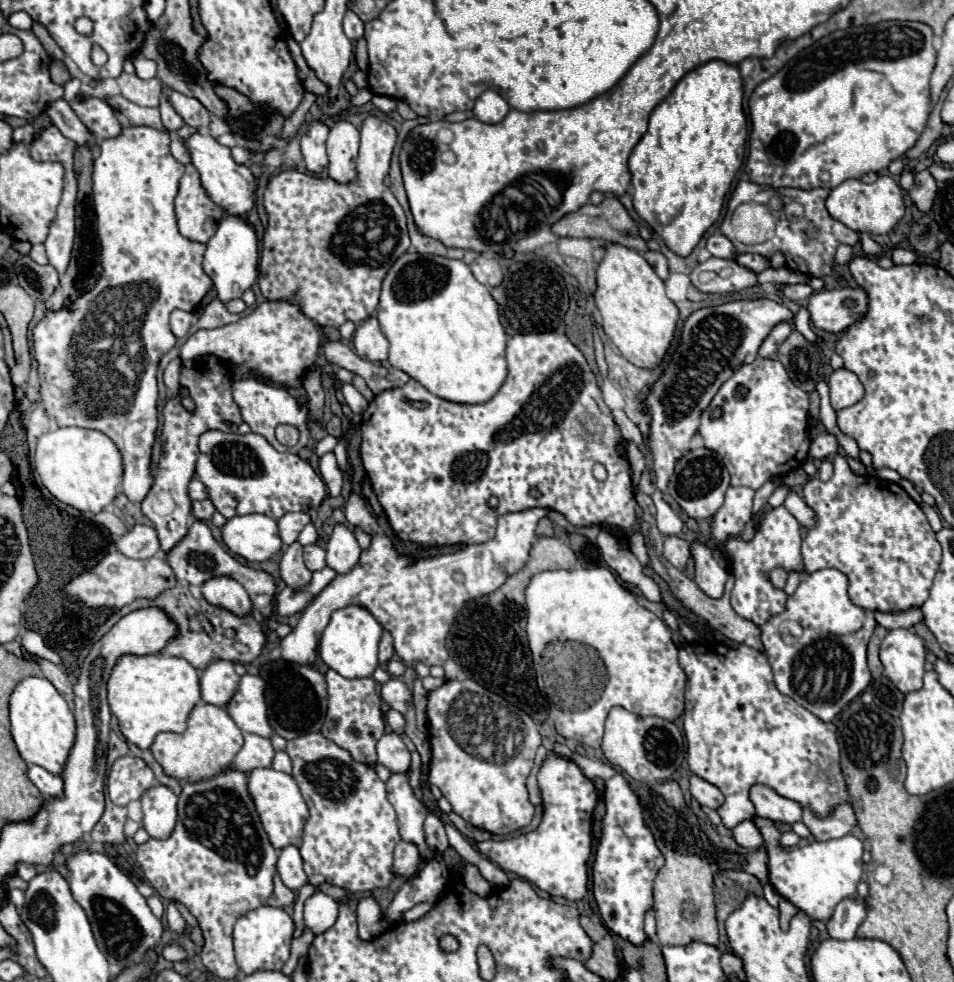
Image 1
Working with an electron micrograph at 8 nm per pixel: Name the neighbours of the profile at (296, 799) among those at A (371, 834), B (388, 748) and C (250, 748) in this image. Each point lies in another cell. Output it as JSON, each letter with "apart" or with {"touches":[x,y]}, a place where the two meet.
{"A":{"touches":[305,805]},"B":"apart","C":{"touches":[258,767]}}

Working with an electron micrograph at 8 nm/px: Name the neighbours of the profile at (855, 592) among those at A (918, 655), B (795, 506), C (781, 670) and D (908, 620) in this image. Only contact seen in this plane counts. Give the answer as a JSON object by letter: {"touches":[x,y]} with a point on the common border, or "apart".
{"A":"apart","B":{"touches":[812,510]},"C":{"touches":[846,591]},"D":{"touches":[898,611]}}

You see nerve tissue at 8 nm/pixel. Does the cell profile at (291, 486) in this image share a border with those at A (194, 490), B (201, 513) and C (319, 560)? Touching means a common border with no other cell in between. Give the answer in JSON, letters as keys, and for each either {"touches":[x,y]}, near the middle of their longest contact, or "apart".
{"A":{"touches":[203,485]},"B":{"touches":[212,503]},"C":"apart"}

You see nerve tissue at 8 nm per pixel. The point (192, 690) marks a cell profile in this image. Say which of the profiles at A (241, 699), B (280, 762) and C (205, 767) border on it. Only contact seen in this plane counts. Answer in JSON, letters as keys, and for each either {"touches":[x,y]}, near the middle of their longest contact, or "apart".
{"A":"apart","B":"apart","C":{"touches":[176,731]}}

